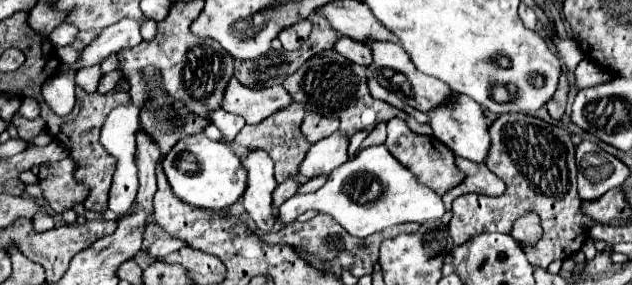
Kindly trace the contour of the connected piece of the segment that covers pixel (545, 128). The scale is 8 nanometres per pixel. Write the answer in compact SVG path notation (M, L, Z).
M503 113L491 125L491 153L485 161L487 169L501 177L507 191L501 197L479 197L475 193L453 201L453 219L449 223L455 245L471 241L479 233L511 233L513 223L525 213L537 213L543 235L529 247L527 259L533 267L547 269L555 259L569 259L587 241L585 231L595 225L581 211L583 199L577 193L575 145L563 127L549 125L523 113Z

